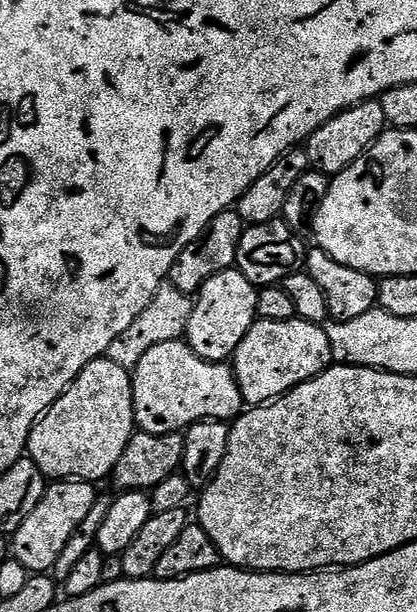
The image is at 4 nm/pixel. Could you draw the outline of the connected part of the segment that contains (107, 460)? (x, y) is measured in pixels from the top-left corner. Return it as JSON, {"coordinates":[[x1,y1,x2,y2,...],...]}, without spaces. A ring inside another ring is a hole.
{"coordinates":[[107,358,88,364,71,386,38,420,29,435,28,459,39,466,39,470,50,481,59,480,97,480,108,481,115,470,115,462,119,462,123,449,135,431,133,419,133,378,130,369,119,366]]}

